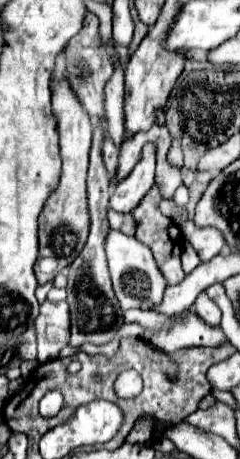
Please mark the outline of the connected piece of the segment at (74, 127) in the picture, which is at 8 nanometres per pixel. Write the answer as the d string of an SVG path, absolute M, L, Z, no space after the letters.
M60 81L52 85L52 111L58 121L56 131L60 137L60 157L62 157L62 177L54 193L46 199L46 205L38 219L38 239L40 239L40 255L34 265L34 273L40 285L52 281L64 267L68 267L82 251L90 227L90 219L86 215L86 171L88 171L88 151L92 141L92 123L82 105L70 95L70 85Z

